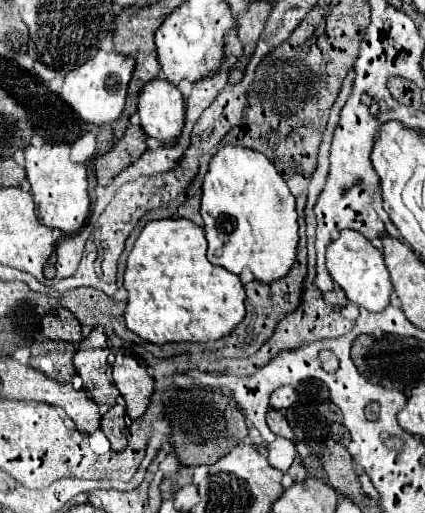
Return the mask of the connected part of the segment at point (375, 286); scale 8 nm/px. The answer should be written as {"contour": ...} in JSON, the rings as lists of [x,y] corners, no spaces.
{"contour":[[[341,230],[339,238],[327,246],[327,272],[335,284],[341,286],[345,296],[361,308],[381,312],[393,294],[389,272],[383,264],[383,252],[375,248],[365,236],[355,230]]]}

